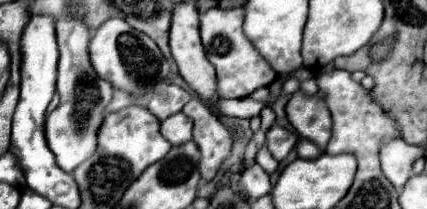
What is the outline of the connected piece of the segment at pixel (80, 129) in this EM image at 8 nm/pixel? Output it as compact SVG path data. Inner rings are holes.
M61 16L55 20L55 30L59 42L57 90L61 92L61 102L47 116L45 136L59 168L71 174L83 160L91 158L97 148L97 132L105 118L105 106L111 102L113 88L93 72L93 66L89 62L87 44L91 38L91 28L79 20Z

